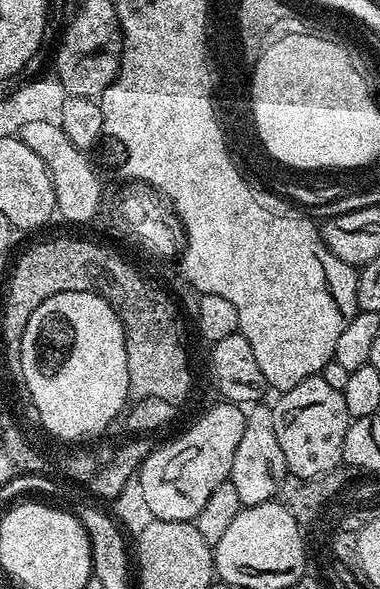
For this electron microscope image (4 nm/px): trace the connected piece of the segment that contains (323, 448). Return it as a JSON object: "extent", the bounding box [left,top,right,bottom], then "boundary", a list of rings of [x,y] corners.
{"extent":[272,374,351,477],"boundary":[[[317,374],[281,392],[277,398],[272,403],[272,429],[276,429],[287,472],[296,477],[320,477],[320,473],[335,470],[342,463],[344,433],[348,433],[351,421],[342,392],[332,389]]]}

